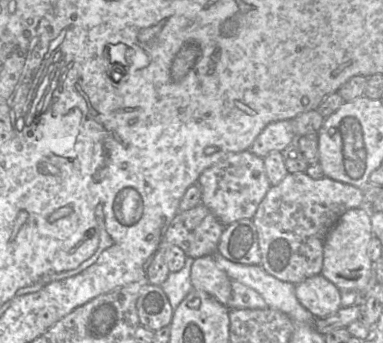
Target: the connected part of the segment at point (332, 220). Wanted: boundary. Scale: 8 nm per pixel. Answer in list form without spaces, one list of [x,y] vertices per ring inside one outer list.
[[[306,172],[288,173],[275,186],[271,186],[252,218],[258,234],[263,269],[279,280],[298,284],[307,278],[321,274],[324,240],[347,210],[367,207],[360,188],[328,177],[313,179]]]

